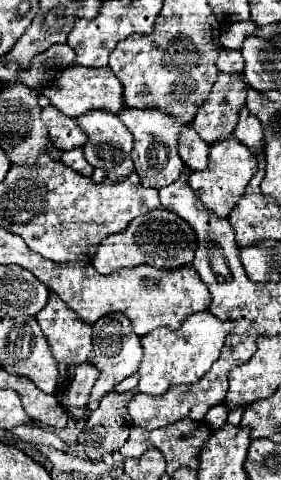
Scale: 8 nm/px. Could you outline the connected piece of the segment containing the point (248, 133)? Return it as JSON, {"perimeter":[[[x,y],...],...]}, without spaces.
{"perimeter":[[[242,107],[242,111],[240,111],[240,119],[238,119],[238,125],[236,125],[236,129],[234,129],[234,135],[236,135],[246,147],[250,147],[254,155],[258,155],[258,153],[264,151],[262,125],[260,125],[260,121],[258,121],[246,107]]]}

